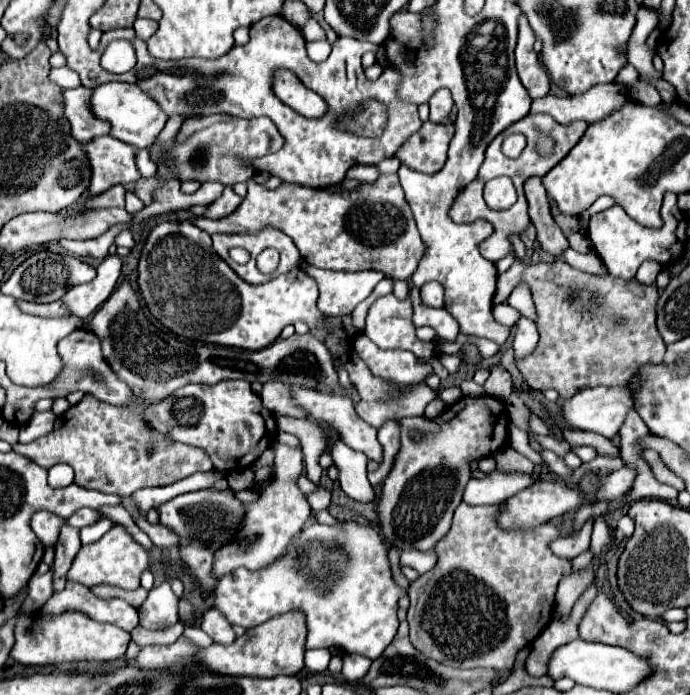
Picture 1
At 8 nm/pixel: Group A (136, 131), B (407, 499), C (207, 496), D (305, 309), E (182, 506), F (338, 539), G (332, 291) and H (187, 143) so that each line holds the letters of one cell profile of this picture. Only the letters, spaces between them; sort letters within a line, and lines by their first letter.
A
B
C E
D
F
G
H

